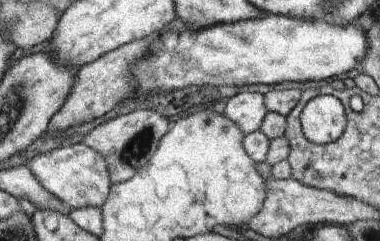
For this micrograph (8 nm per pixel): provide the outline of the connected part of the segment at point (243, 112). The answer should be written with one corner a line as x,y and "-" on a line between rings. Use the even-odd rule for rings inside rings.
242,92
230,97
226,102
224,110
225,117
229,117
244,134
251,134
260,129
263,119
267,117
267,104
263,101
263,94
260,92

